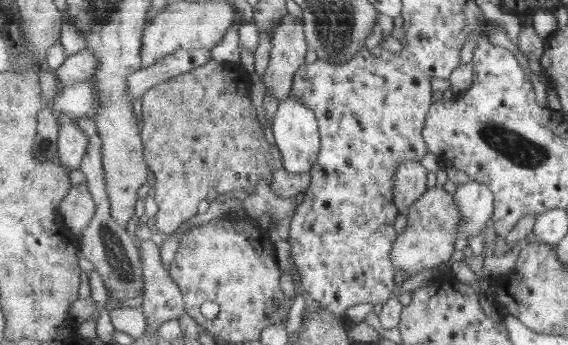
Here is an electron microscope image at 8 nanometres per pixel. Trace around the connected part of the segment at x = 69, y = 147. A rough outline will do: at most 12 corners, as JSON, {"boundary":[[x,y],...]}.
{"boundary":[[63,121],[57,164],[80,169],[89,140],[75,122]]}

